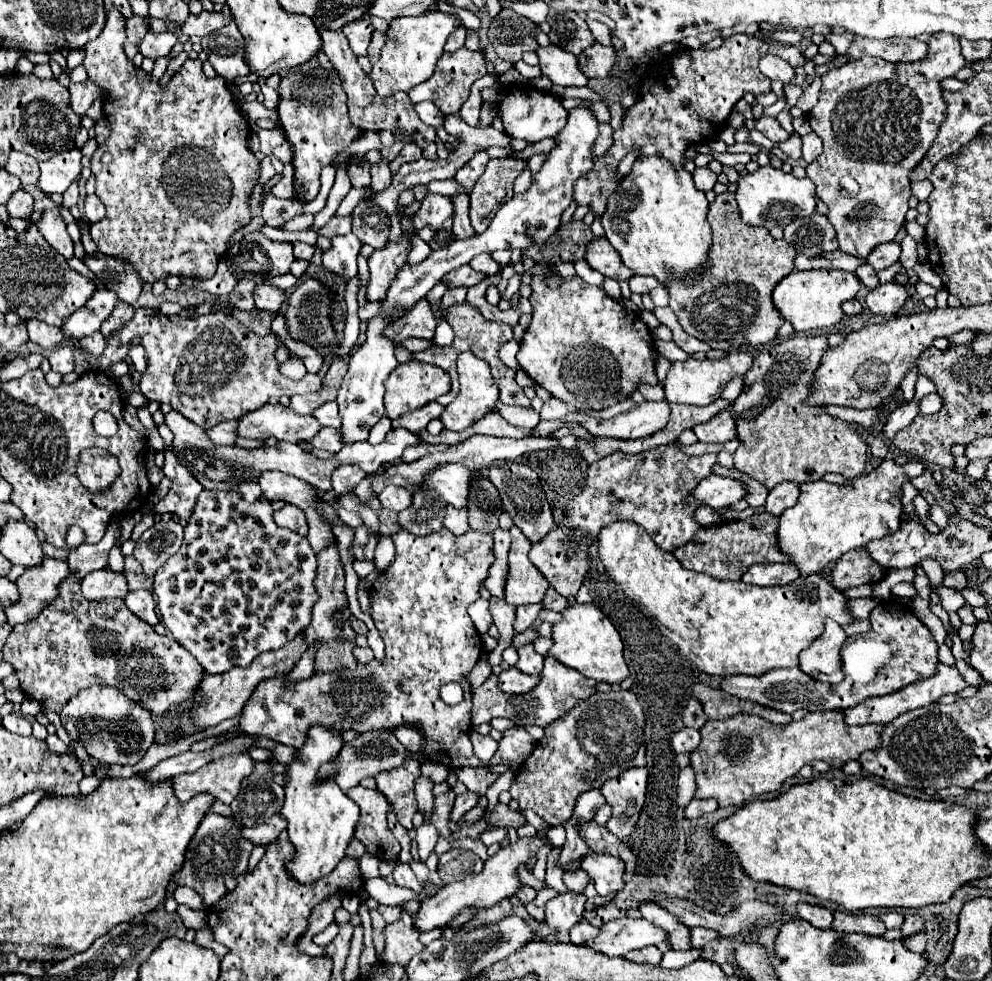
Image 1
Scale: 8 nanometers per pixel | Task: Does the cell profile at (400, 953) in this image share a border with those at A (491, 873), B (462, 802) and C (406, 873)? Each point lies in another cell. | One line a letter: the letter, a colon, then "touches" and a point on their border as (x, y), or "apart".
A: touches (415, 928)
B: apart
C: apart

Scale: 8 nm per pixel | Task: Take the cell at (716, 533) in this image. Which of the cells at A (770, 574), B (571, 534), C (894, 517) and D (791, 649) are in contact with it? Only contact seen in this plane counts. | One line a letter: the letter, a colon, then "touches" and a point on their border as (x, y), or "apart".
A: touches (763, 563)
B: touches (687, 541)
C: touches (777, 542)
D: touches (702, 572)

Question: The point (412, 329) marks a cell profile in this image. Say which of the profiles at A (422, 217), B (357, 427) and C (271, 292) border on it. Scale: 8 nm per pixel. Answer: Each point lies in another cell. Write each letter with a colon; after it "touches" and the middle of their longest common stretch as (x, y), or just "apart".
A: apart
B: touches (388, 336)
C: apart

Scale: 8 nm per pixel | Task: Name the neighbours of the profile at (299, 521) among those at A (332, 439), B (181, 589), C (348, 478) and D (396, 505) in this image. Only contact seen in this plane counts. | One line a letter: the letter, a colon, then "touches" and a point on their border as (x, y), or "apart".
A: apart
B: touches (286, 527)
C: apart
D: apart

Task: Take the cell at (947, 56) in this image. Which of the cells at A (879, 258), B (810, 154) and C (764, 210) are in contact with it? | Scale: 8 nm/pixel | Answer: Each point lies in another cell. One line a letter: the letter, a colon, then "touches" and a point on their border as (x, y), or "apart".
A: touches (876, 246)
B: touches (822, 145)
C: touches (813, 185)

